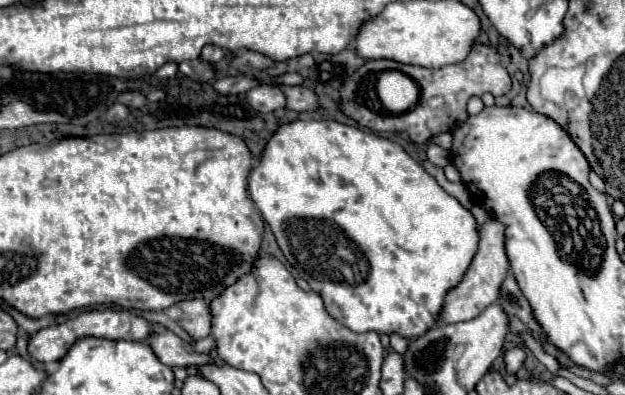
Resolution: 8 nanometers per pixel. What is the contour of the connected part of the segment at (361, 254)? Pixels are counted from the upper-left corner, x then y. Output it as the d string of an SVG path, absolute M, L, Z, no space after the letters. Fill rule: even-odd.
M298 118L288 124L282 124L266 142L260 164L252 168L248 178L248 190L258 210L262 212L264 220L268 222L270 230L274 232L276 242L280 250L284 252L286 260L298 270L298 274L310 284L310 288L322 296L326 312L334 320L338 320L340 324L344 324L346 328L354 332L368 332L368 330L374 330L378 334L398 332L404 338L424 334L436 322L444 294L460 282L460 278L464 276L464 270L470 266L472 256L476 254L476 248L478 248L476 220L470 214L470 210L466 210L456 198L446 194L436 184L436 180L432 180L432 176L428 176L424 168L404 152L402 146L398 146L396 142L390 142L388 138L380 138L376 134L362 132L354 126L346 126L334 120L300 120Z

